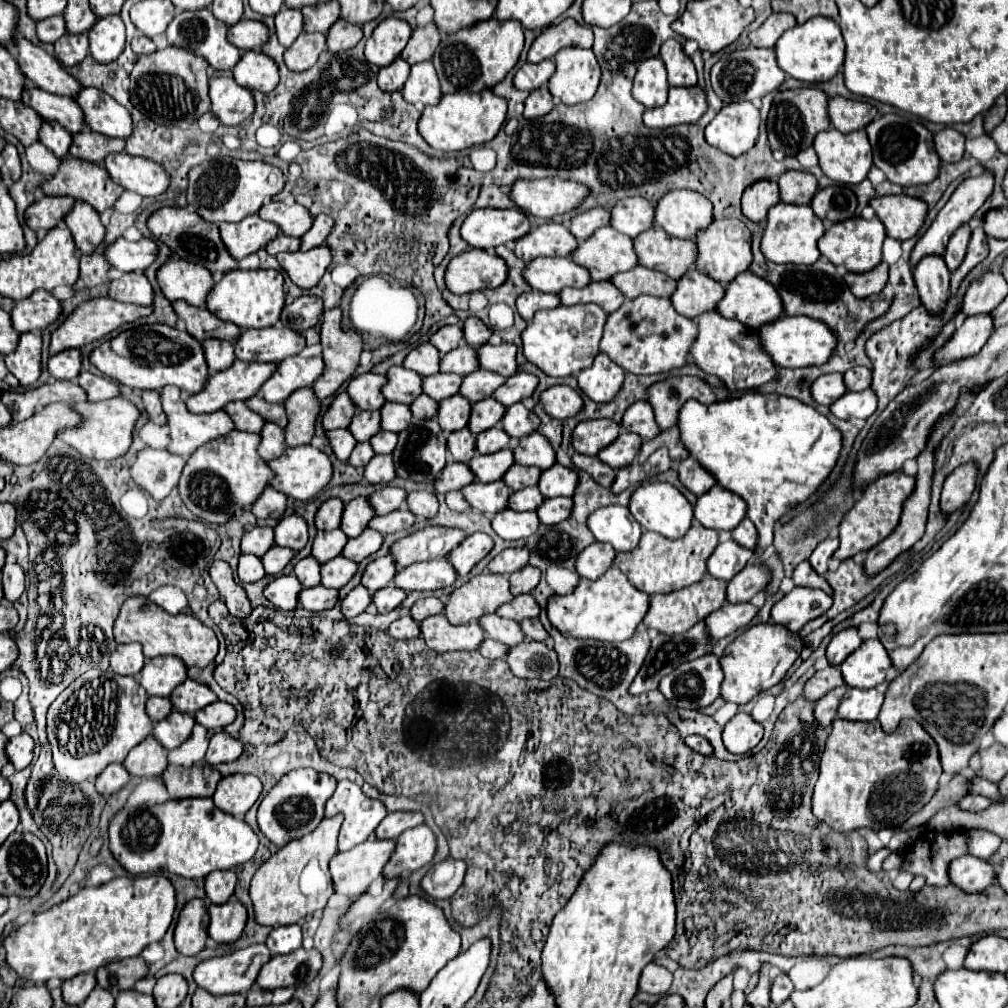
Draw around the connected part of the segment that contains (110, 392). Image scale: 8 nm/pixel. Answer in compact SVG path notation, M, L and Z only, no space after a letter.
M88 371L80 373L78 383L88 393L88 401L106 401L106 399L114 399L114 397L122 395L114 381L98 377L98 375L92 375Z

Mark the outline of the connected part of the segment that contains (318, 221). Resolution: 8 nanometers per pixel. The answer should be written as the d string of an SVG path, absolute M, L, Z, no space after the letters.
M324 213L316 215L312 229L302 237L302 247L300 249L302 251L310 251L314 247L324 245L326 239L328 239L328 235L332 233L332 227L334 227L334 221L328 215L324 215Z

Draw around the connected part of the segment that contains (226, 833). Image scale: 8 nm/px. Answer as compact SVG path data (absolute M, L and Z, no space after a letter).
M196 797L196 799L170 799L162 805L152 805L146 809L120 809L108 825L108 839L110 839L110 853L114 859L132 875L140 873L174 873L186 879L202 879L216 869L232 869L250 861L258 849L258 837L250 829L244 819L230 817L222 813L210 797Z

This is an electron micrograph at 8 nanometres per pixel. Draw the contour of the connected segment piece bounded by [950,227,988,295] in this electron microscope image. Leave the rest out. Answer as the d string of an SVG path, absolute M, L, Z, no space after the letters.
M982 227L974 229L972 231L972 239L970 239L970 245L968 245L968 253L962 261L962 265L952 273L952 283L950 283L950 289L952 289L952 295L956 295L958 291L958 285L960 281L966 277L966 273L970 269L974 269L980 261L984 261L988 257L988 243L986 243L986 233Z

